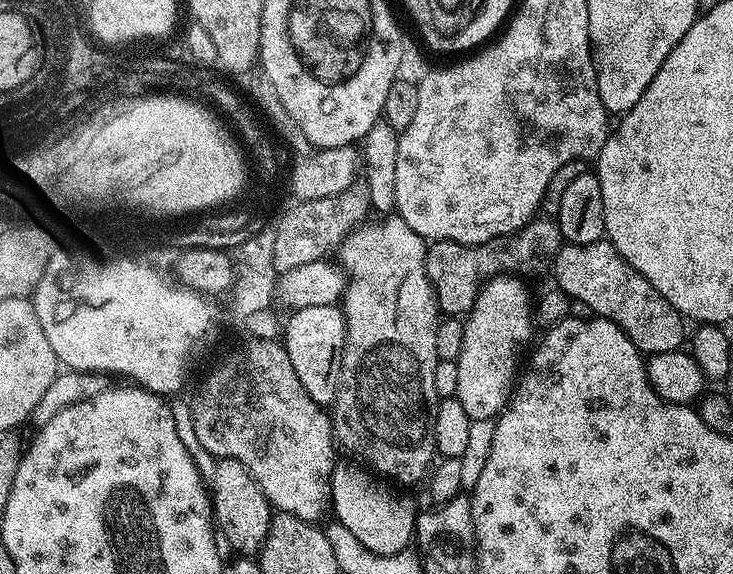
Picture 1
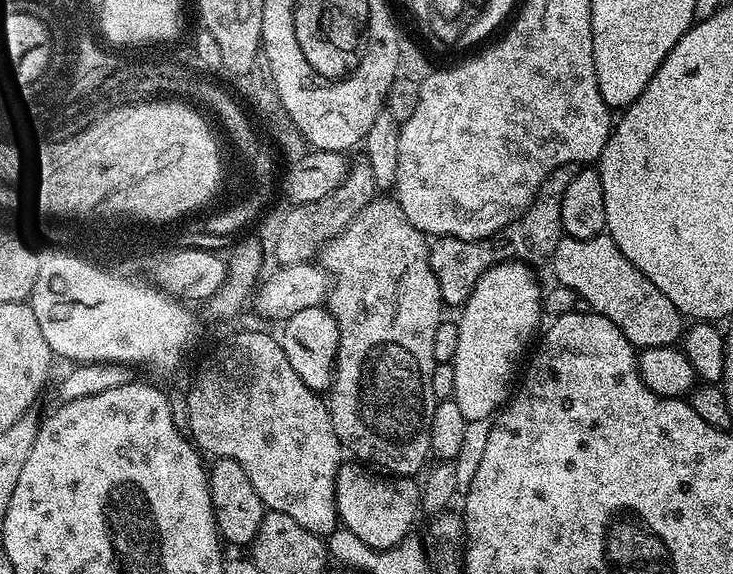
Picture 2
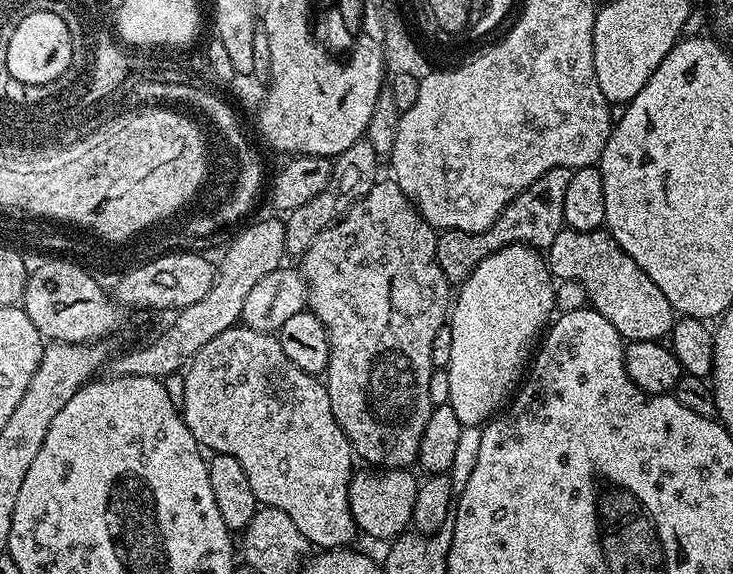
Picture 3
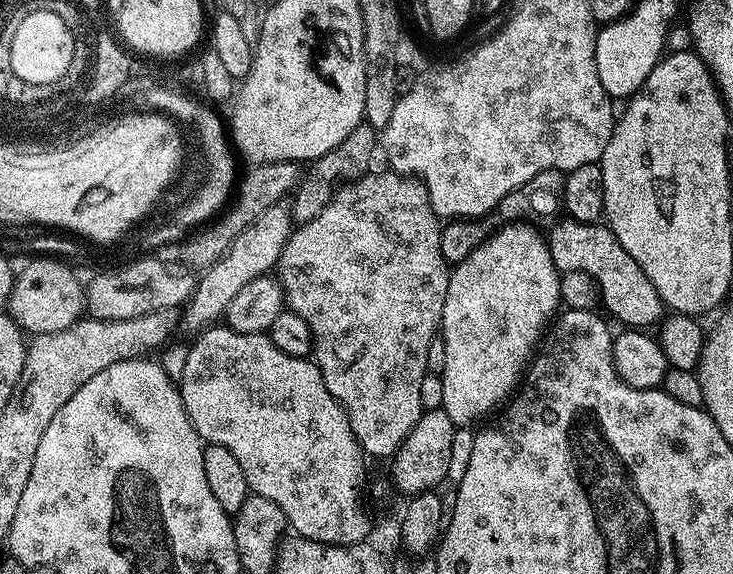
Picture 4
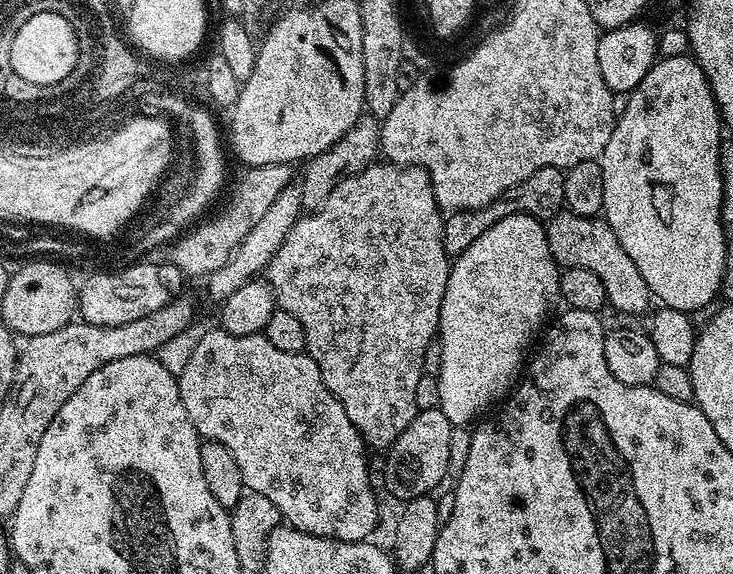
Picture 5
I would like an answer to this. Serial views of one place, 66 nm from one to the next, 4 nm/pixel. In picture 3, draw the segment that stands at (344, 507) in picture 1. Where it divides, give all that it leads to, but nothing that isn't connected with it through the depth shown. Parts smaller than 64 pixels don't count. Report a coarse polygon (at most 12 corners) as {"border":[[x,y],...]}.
{"border":[[364,466],[348,487],[357,529],[391,541],[412,524],[406,468]]}

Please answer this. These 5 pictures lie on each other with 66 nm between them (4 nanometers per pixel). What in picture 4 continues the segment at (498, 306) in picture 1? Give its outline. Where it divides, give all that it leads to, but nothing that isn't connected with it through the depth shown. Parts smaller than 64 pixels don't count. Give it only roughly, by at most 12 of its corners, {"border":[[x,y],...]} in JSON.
{"border":[[510,222],[449,271],[442,402],[517,391],[561,307],[547,239]]}

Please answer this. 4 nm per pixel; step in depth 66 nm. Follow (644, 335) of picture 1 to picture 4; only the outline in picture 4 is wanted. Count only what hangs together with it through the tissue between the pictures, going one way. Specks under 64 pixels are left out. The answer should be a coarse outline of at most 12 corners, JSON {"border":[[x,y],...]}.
{"border":[[560,218],[546,239],[556,271],[594,277],[599,303],[632,330],[666,305],[603,223]]}

